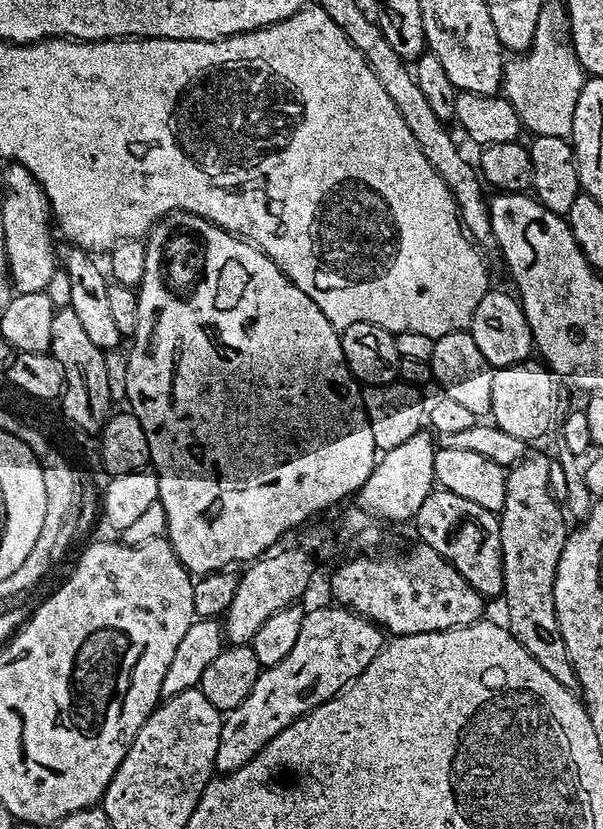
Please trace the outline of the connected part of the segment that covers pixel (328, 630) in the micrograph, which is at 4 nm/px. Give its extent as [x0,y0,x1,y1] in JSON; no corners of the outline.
[216,606,386,774]

